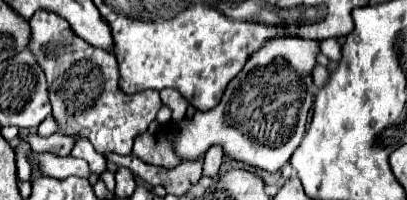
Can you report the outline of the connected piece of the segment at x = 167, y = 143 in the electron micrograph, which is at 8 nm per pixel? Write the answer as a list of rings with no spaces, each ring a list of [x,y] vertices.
[[[166,125],[164,129],[156,131],[156,133],[142,133],[134,139],[134,155],[138,155],[142,161],[164,167],[164,169],[172,169],[176,165],[182,163],[182,159],[174,153],[172,147],[172,125]]]

